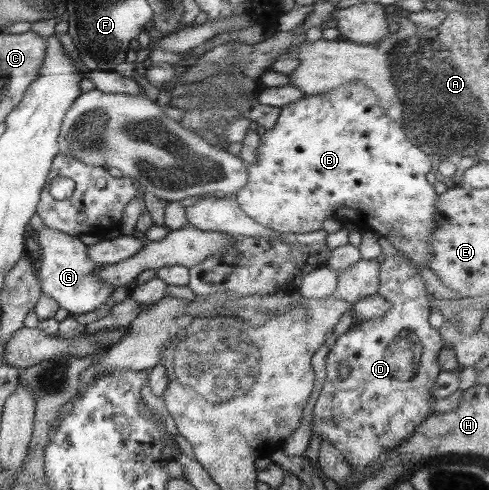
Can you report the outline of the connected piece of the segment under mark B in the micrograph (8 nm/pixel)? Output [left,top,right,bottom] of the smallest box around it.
[236,82,436,267]

